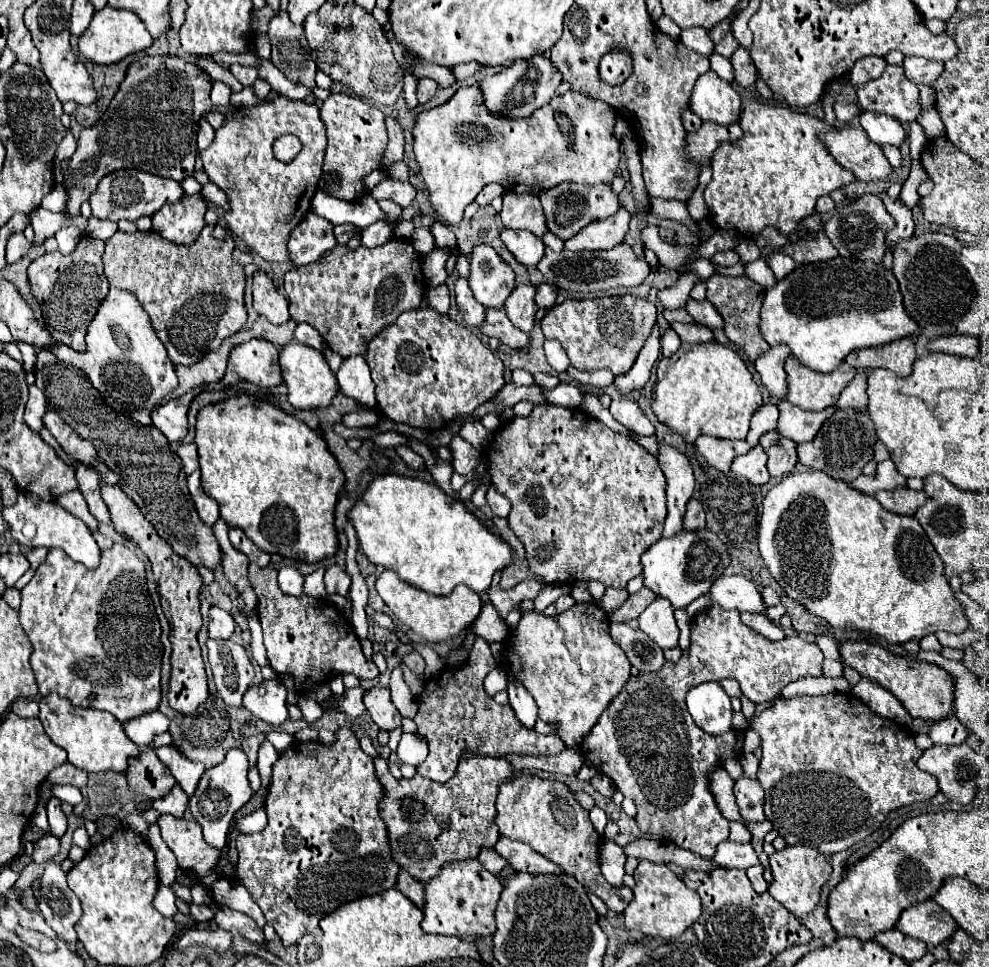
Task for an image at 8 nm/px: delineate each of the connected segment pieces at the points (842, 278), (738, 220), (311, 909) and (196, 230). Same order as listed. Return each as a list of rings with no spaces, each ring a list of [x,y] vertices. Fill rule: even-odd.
[[[832,258],[828,262],[798,266],[766,292],[760,318],[762,336],[770,346],[786,344],[804,366],[816,372],[836,370],[854,350],[910,336],[916,338],[920,330],[904,310],[892,270],[852,258]],[[844,286],[854,290],[842,292]]]
[[[750,102],[740,116],[740,128],[744,136],[738,142],[726,142],[716,148],[712,164],[712,180],[704,188],[704,202],[710,210],[710,220],[720,230],[740,232],[748,238],[760,234],[766,226],[774,226],[780,234],[788,236],[796,230],[798,222],[814,214],[816,200],[824,194],[830,194],[836,188],[842,188],[854,180],[854,176],[836,164],[826,146],[816,138],[818,132],[828,132],[834,128],[834,120],[818,120],[808,114],[794,112],[790,108],[768,106],[762,102]]]
[[[340,728],[340,730],[338,730],[338,732],[336,732],[336,738],[338,738],[338,740],[336,740],[336,744],[332,744],[332,746],[324,746],[324,744],[322,744],[322,742],[300,742],[300,740],[296,740],[296,742],[294,742],[294,744],[292,744],[292,746],[290,746],[290,748],[286,748],[286,750],[284,750],[284,752],[280,752],[280,756],[278,756],[278,760],[276,760],[276,762],[274,762],[274,766],[272,766],[272,782],[270,782],[270,788],[268,788],[268,796],[266,796],[266,806],[264,806],[264,808],[266,808],[266,812],[268,812],[268,826],[266,826],[266,828],[264,828],[264,830],[262,830],[262,832],[258,832],[258,834],[244,834],[244,836],[238,836],[238,838],[236,838],[236,848],[238,848],[238,866],[236,866],[236,870],[238,870],[238,878],[240,878],[240,882],[242,882],[242,884],[244,884],[244,886],[246,886],[246,888],[248,888],[248,892],[250,892],[250,894],[252,894],[252,898],[254,898],[254,902],[256,902],[256,904],[258,904],[258,906],[260,906],[260,910],[262,910],[262,912],[264,912],[264,916],[266,916],[266,920],[268,920],[268,924],[270,924],[270,926],[274,926],[274,930],[276,930],[276,934],[278,934],[278,936],[280,936],[280,938],[282,938],[282,942],[284,942],[284,946],[290,946],[290,944],[296,944],[296,942],[298,942],[298,940],[300,940],[300,938],[302,938],[302,936],[304,936],[304,934],[314,934],[314,936],[318,936],[318,934],[320,934],[320,932],[322,932],[322,930],[320,930],[320,926],[318,926],[318,922],[320,922],[320,918],[324,918],[324,916],[328,916],[328,914],[330,914],[330,912],[334,912],[334,910],[336,910],[336,908],[338,908],[338,906],[342,906],[342,904],[346,904],[346,902],[352,902],[352,900],[356,900],[356,898],[362,898],[362,896],[372,896],[372,894],[380,894],[380,892],[384,892],[384,890],[388,890],[388,888],[394,888],[394,886],[396,886],[396,878],[398,878],[398,872],[400,872],[400,866],[398,866],[398,864],[396,864],[396,862],[394,862],[394,858],[392,858],[392,852],[390,852],[390,842],[388,842],[388,830],[386,830],[386,824],[384,824],[384,822],[382,822],[382,816],[380,816],[380,808],[378,808],[378,804],[380,804],[380,800],[382,800],[382,798],[384,798],[384,786],[382,786],[382,784],[380,784],[380,780],[378,780],[378,778],[376,778],[376,772],[374,772],[374,760],[372,760],[372,758],[370,758],[370,756],[366,756],[366,754],[364,754],[364,752],[362,752],[362,750],[360,750],[360,744],[358,744],[358,738],[356,738],[356,734],[354,734],[354,732],[352,732],[352,730],[348,730],[348,728]],[[350,876],[354,876],[354,878],[358,878],[358,882],[360,882],[360,884],[362,884],[362,886],[358,886],[358,888],[360,888],[360,890],[362,890],[362,892],[360,892],[360,890],[358,890],[358,888],[352,888],[352,884],[358,884],[358,882],[356,882],[356,880],[354,880],[354,882],[346,882],[346,880],[344,880],[344,878],[350,878]],[[344,882],[346,882],[346,884],[348,884],[348,886],[346,886],[346,888],[342,888],[342,886],[340,886],[340,884],[344,884]]]
[[[182,196],[178,202],[168,204],[152,214],[152,230],[172,244],[192,244],[206,226],[204,214],[208,202],[198,196]]]

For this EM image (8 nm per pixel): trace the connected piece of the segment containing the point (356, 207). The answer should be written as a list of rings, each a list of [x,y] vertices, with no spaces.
[[[316,192],[312,198],[312,212],[326,218],[332,224],[354,224],[358,228],[366,228],[378,220],[392,224],[390,218],[378,208],[376,200],[370,194],[364,194],[364,198],[352,204],[332,198],[324,192]]]

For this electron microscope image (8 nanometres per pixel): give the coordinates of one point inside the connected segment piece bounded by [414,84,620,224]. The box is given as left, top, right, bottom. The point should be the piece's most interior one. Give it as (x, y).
(460, 148)

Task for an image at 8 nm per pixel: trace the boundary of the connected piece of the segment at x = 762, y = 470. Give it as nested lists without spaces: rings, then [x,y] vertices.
[[[762,446],[752,448],[744,456],[738,456],[732,464],[732,472],[738,476],[744,476],[752,484],[766,484],[770,480],[770,474],[766,470],[766,454]]]

